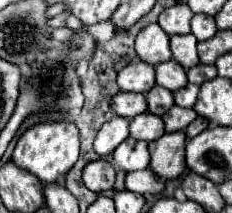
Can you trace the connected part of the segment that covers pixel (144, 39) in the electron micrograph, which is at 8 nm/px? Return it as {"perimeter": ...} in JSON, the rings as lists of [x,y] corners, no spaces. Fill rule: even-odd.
{"perimeter":[[[151,23],[137,35],[135,51],[141,61],[155,67],[155,65],[171,59],[169,35],[163,33],[163,29],[157,23]]]}

